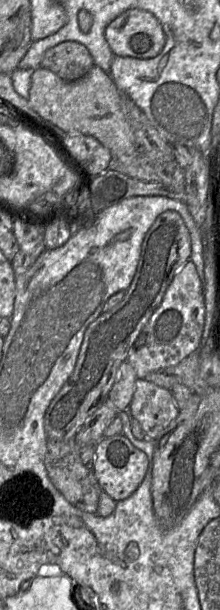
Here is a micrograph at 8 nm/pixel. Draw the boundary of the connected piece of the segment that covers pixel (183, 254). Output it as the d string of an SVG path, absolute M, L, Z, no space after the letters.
M174 210L158 215L144 236L136 272L124 298L87 327L75 368L46 410L44 427L48 438L74 439L86 420L107 400L130 348L161 304L174 275L189 261L190 255L190 233L181 215Z

